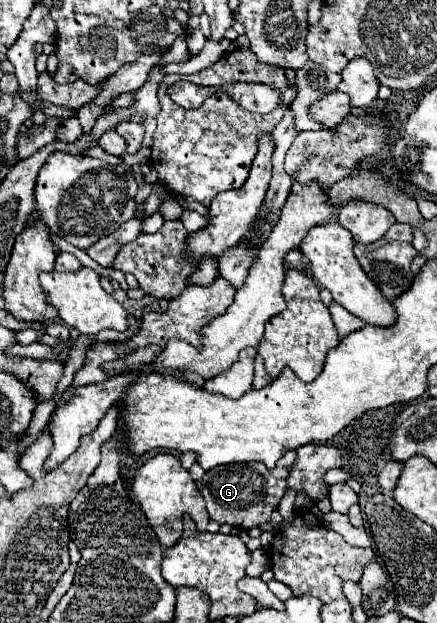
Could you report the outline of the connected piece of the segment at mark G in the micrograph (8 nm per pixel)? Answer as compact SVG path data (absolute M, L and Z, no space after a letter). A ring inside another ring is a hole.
M288 450L278 464L270 470L262 462L242 462L242 464L224 464L208 470L202 478L202 496L212 520L218 524L230 524L234 528L250 530L270 520L272 510L278 508L280 498L286 492L286 476L294 468L296 450Z

